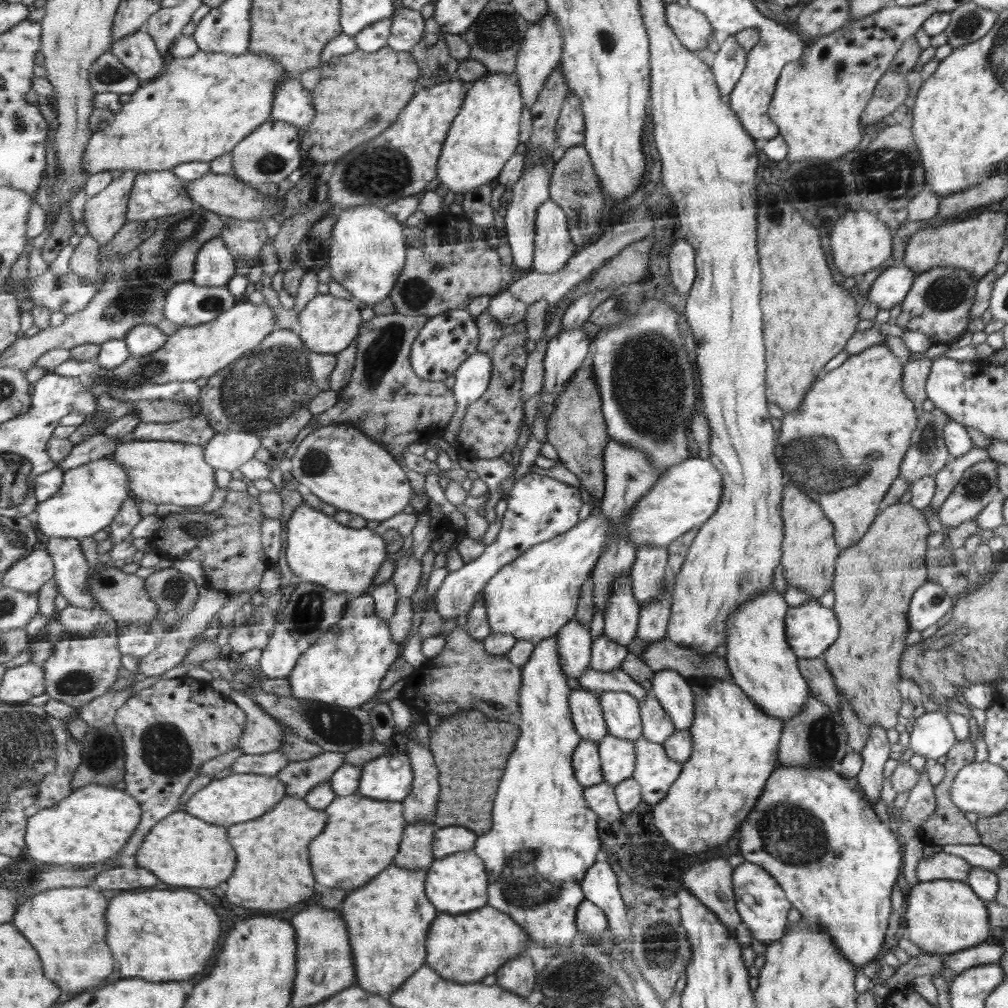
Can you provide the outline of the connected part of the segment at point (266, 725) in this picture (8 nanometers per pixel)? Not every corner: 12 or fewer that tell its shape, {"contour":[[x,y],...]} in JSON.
{"contour":[[243,690],[230,698],[248,714],[240,749],[266,754],[280,749],[284,732]]}

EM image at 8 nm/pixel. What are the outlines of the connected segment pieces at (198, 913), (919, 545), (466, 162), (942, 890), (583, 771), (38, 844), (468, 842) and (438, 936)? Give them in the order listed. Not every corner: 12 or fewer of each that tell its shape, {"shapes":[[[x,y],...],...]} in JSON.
{"shapes":[[[190,890],[110,906],[124,978],[192,980],[220,938]],[[882,507],[836,562],[822,655],[862,722],[896,726],[922,510]],[[516,75],[472,82],[438,178],[464,195],[521,141]],[[918,882],[903,908],[923,953],[949,955],[988,936],[966,882]],[[581,739],[573,754],[584,788],[604,782],[600,745]],[[90,784],[32,816],[36,862],[108,864],[140,830],[141,801]],[[439,829],[433,855],[442,859],[473,850],[478,838],[472,829]],[[486,905],[442,913],[430,965],[482,981],[526,948],[528,933]]]}

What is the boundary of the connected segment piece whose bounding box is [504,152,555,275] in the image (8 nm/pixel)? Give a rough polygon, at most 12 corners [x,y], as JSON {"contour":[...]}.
{"contour":[[527,152],[504,221],[512,266],[532,270],[536,212],[555,162]]}

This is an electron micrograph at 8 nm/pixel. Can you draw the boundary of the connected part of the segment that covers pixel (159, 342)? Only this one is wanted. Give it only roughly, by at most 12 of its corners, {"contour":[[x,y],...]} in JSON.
{"contour":[[142,324],[125,339],[138,359],[154,355],[171,337]]}

